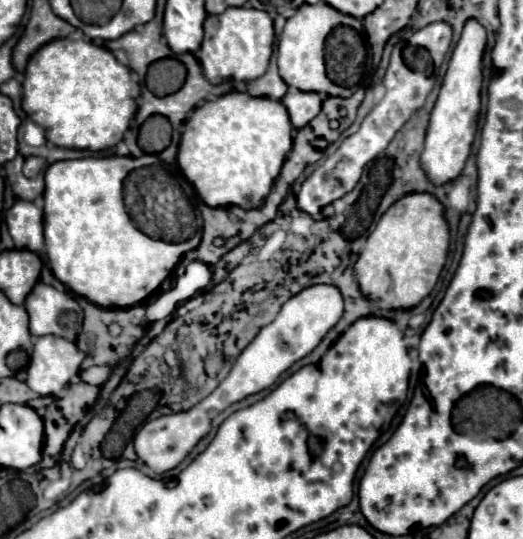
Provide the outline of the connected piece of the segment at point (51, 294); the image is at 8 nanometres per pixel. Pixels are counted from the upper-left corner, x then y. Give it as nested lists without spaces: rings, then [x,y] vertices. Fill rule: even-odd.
[[[38,283],[30,291],[30,297],[26,297],[24,307],[30,315],[32,335],[58,335],[76,341],[82,329],[82,309],[72,295]]]

